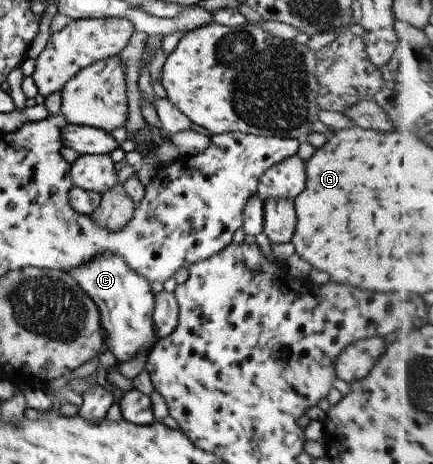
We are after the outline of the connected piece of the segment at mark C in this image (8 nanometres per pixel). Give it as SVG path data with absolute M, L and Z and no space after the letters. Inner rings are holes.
M105 251L102 255L90 258L81 267L73 267L65 272L71 275L71 279L75 279L85 295L96 305L100 327L107 334L105 347L116 361L126 362L135 358L139 351L153 348L159 337L155 337L151 324L155 299L149 288L150 282L131 270L119 255Z

